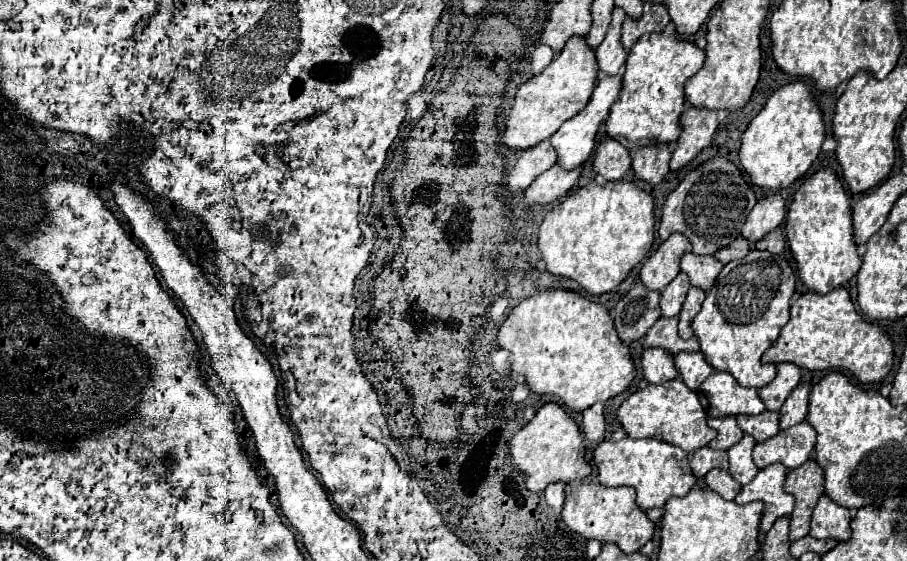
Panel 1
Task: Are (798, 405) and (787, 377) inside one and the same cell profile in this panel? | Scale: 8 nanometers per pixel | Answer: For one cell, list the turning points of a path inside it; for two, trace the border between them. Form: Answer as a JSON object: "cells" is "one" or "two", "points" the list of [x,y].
{"cells":"two","points":[[779,411],[786,398],[792,393],[792,390],[801,383]]}

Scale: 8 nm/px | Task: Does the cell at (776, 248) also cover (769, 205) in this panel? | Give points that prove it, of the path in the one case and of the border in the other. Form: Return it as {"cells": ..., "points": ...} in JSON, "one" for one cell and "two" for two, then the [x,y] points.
{"cells":"two","points":[[753,245],[760,238],[767,236],[768,232],[783,227]]}

